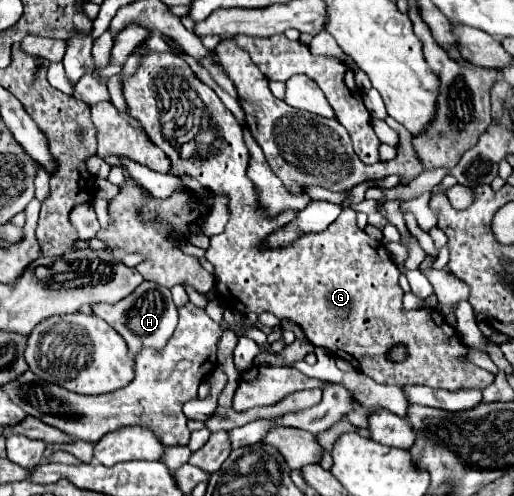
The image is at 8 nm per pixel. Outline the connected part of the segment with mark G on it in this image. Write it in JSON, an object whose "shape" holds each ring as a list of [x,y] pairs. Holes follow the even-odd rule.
{"shape":[[[143,54],[137,72],[123,80],[123,96],[127,102],[127,112],[145,128],[149,138],[167,154],[171,162],[169,170],[171,176],[187,174],[199,180],[199,184],[205,190],[215,194],[225,194],[229,198],[231,218],[225,230],[219,236],[213,236],[213,242],[205,254],[205,258],[215,268],[217,292],[221,296],[221,302],[229,310],[237,310],[239,314],[271,312],[279,320],[293,322],[305,332],[307,340],[313,346],[327,348],[327,352],[347,360],[349,364],[353,364],[355,370],[371,376],[379,384],[395,384],[395,386],[423,384],[429,388],[443,388],[443,390],[455,390],[455,388],[483,390],[493,382],[495,376],[491,372],[463,360],[467,356],[467,348],[463,346],[455,328],[451,328],[445,322],[439,310],[421,308],[419,314],[403,312],[401,308],[403,290],[399,286],[399,270],[391,260],[387,248],[381,242],[369,238],[363,230],[359,230],[357,214],[351,208],[345,208],[341,216],[323,232],[303,234],[291,246],[285,248],[273,248],[273,250],[261,248],[261,242],[273,232],[283,230],[291,220],[297,218],[297,212],[289,210],[275,218],[263,212],[257,188],[247,178],[249,150],[243,142],[243,128],[235,120],[235,116],[223,106],[219,96],[209,86],[205,86],[191,72],[191,68],[175,68],[173,56]],[[397,344],[403,344],[407,350],[403,362],[391,362],[387,358],[387,352]]]}

